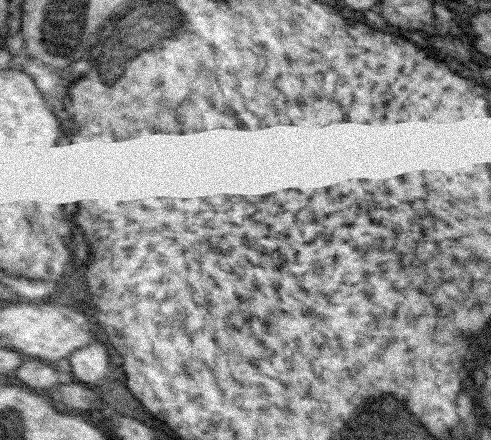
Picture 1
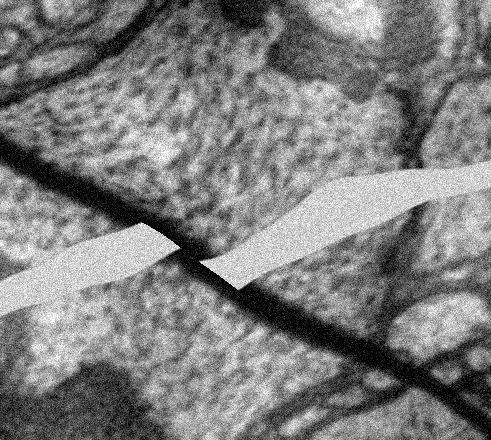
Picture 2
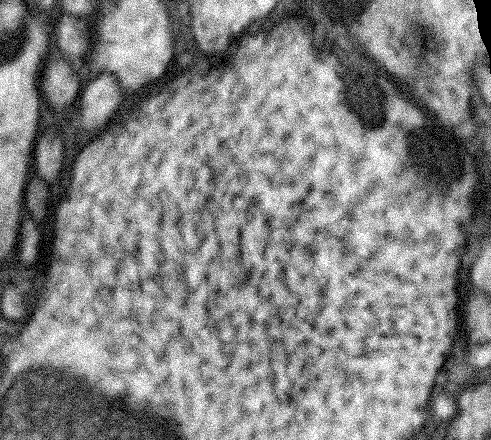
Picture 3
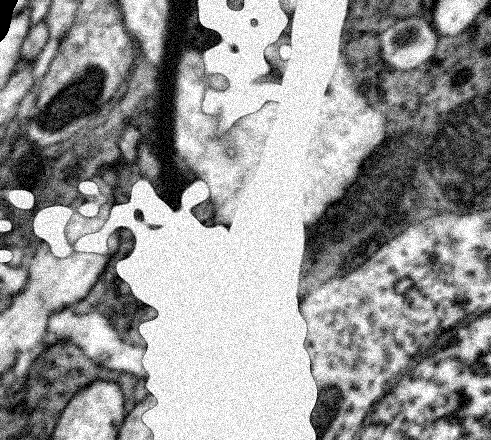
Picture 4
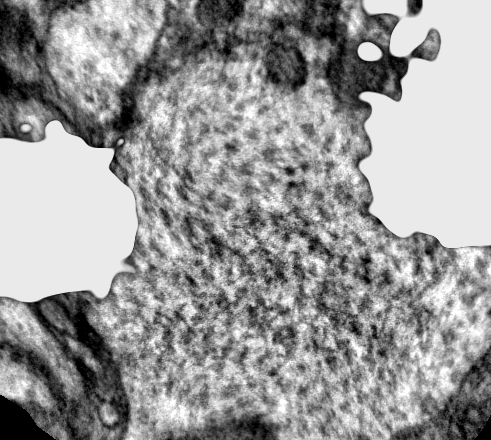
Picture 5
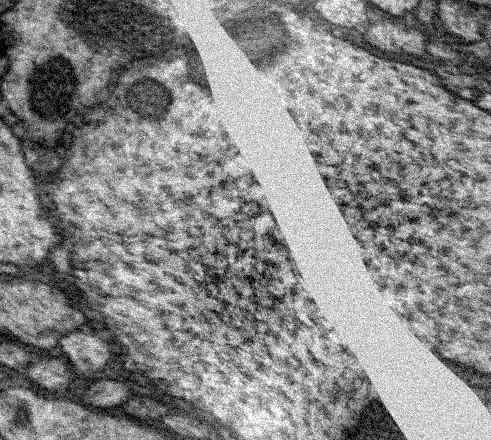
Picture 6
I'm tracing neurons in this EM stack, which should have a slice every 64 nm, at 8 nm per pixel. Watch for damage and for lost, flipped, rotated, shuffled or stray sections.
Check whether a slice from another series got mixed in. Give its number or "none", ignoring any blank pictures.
4

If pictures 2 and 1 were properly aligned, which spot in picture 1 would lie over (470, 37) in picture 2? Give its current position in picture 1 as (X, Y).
(12, 38)

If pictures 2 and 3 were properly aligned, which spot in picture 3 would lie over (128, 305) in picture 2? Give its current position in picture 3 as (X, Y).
(224, 379)

